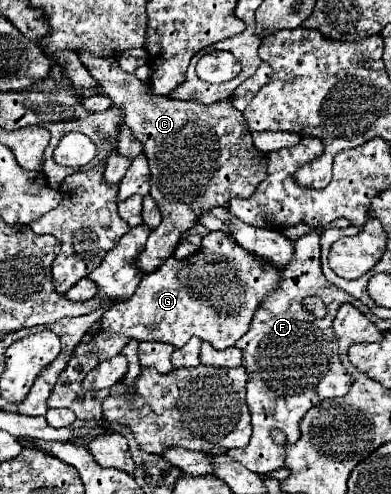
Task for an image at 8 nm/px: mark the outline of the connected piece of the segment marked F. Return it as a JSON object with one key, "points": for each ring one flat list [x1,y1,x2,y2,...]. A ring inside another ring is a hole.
{"points":[[310,232,294,242,294,256,288,266,280,270,280,286,260,302,256,318,248,334,244,334,236,348,242,352,242,366,248,372,246,382,246,404,252,414,252,438,248,446,240,450,228,450,228,456,244,464,250,472,260,476,284,466,284,446,268,438,270,430,280,430,286,434,286,442,294,444,300,438,300,420,316,404,326,398,344,396,352,386,352,376,344,370,332,332,332,322,340,304,356,304,364,308,362,302,332,286,320,266,320,242,318,232],[310,296,320,296,328,308,326,318,314,318,302,308,302,300]]}

